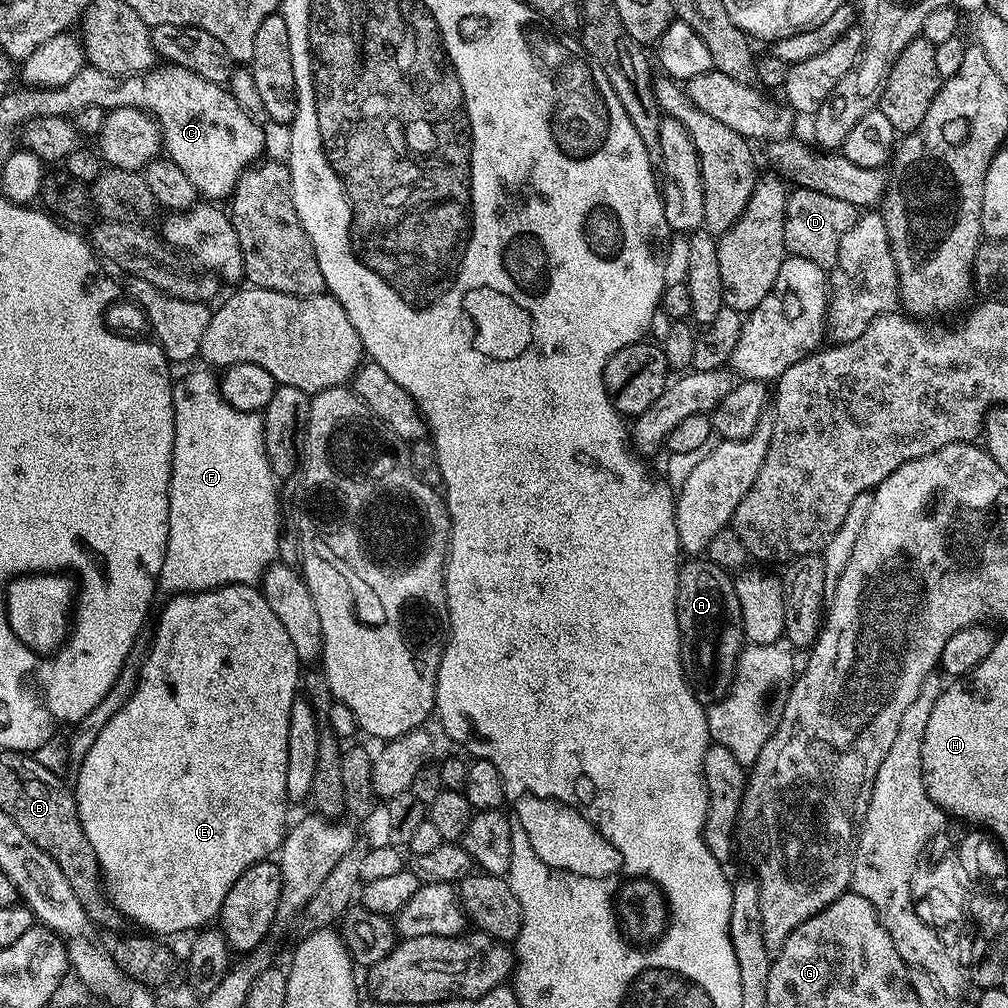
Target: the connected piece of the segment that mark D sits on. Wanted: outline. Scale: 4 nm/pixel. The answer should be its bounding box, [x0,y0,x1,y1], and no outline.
[784,187,858,270]

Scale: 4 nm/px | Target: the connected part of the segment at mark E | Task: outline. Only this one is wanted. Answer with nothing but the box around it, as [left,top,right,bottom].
[74,584,302,938]

